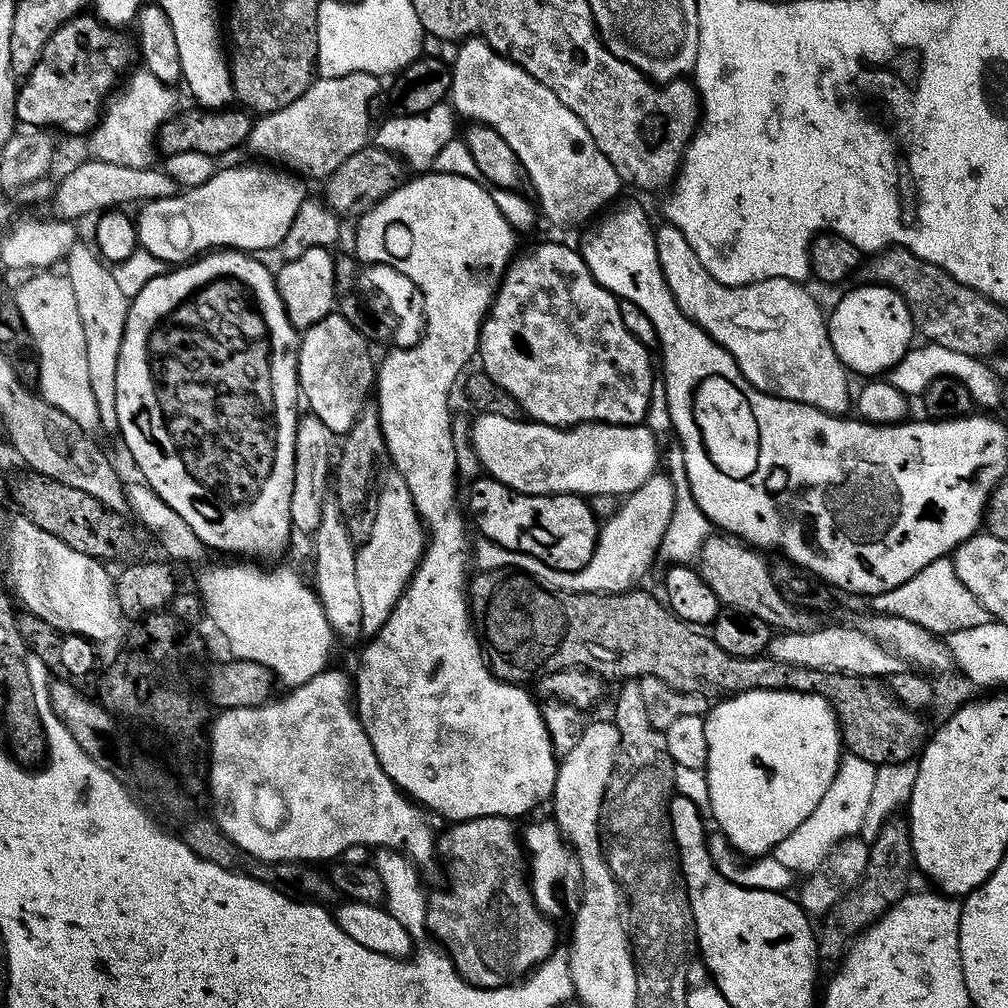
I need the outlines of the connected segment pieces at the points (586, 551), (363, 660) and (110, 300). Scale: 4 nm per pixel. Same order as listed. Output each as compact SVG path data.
M491 478L471 481L468 512L480 527L479 535L506 550L533 556L536 560L558 571L582 570L594 554L598 521L591 503L575 494L531 496L516 492Z
M428 170L412 177L405 179L404 183L397 186L389 196L379 200L370 211L359 217L357 224L360 225L356 228L356 256L364 264L393 264L395 268L404 269L405 274L418 286L424 299L423 336L420 337L418 343L409 348L393 347L392 352L386 353L384 361L379 361L378 367L375 369L374 396L376 394L376 401L374 401L374 407L377 416L380 417L380 429L384 435L386 456L392 459L392 464L396 467L393 469L398 470L398 474L406 482L416 507L416 513L420 515L421 521L426 525L428 537L426 551L420 557L420 564L416 567L416 573L412 575L412 581L404 587L404 592L398 598L396 605L392 607L388 620L381 626L380 631L369 639L372 641L365 646L364 653L360 656L360 669L356 672L356 680L354 676L354 708L382 770L395 782L396 787L411 797L417 805L423 806L429 813L432 811L437 812L440 816L445 816L448 822L473 820L483 816L517 818L516 816L526 815L531 808L538 807L543 800L545 803L551 797L556 785L558 756L552 751L550 734L544 725L544 713L541 705L539 703L536 705L532 701L527 687L519 684L507 684L504 680L497 680L492 675L492 669L488 667L481 643L479 646L476 642L476 632L472 629L472 620L468 617L470 601L466 591L466 581L470 576L470 571L468 572L470 540L464 537L464 524L460 521L459 514L456 513L456 480L458 481L456 449L458 444L457 441L452 441L452 416L448 413L448 395L452 392L452 383L456 379L458 379L457 381L461 379L460 371L467 366L468 359L471 356L473 359L477 355L480 346L480 328L484 325L484 317L487 316L488 307L492 305L492 300L496 297L496 291L500 289L500 280L514 259L518 233L510 226L510 222L502 214L502 210L498 210L491 191L479 179L471 180L458 174L435 170Z
M83 241L72 244L64 259L67 276L78 307L78 314L86 339L86 359L88 377L96 400L101 429L118 430L117 416L117 364L124 337L125 322L128 317L130 300L119 289L111 269L101 257Z

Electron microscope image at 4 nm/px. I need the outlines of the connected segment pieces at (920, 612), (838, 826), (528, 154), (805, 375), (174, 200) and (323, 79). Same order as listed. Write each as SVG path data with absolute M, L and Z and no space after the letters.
M948 558L930 562L930 566L914 574L914 578L902 582L902 586L894 586L894 590L886 590L879 596L871 597L870 604L873 604L872 608L877 613L906 618L937 634L979 626L990 620L986 606L982 606L982 602L978 602L978 598L974 598L966 586L962 586L962 578L958 578Z
M851 754L841 755L834 782L830 782L830 790L822 794L822 802L814 806L810 818L806 818L806 822L802 822L798 830L794 830L785 840L778 842L774 850L778 862L795 874L810 874L845 838L855 837L866 816L876 771L877 765L866 762L866 758L858 758Z
M471 36L463 41L451 69L452 88L449 97L455 113L459 117L466 117L466 120L490 125L505 138L527 170L528 181L538 194L536 200L543 217L545 214L554 225L576 226L587 223L586 220L592 214L597 215L622 189L622 181L614 166L610 165L610 160L595 145L590 132L577 115L571 114L549 87L542 85L536 78L531 78L512 60L498 55L484 40Z
M667 222L661 225L661 228L655 229L658 262L678 306L690 319L695 320L699 328L706 330L714 342L721 344L732 355L746 382L771 396L802 402L806 406L828 412L831 416L844 416L848 408L850 373L838 354L834 354L826 312L820 309L819 302L804 289L805 285L786 278L759 280L753 284L740 284L736 288L720 284L708 273L706 266L698 262L694 250L690 250L690 242L682 238L682 230Z
M264 162L252 163L256 164L240 164L237 168L221 167L219 170L213 172L212 177L202 186L189 188L170 198L147 201L147 203L141 207L144 209L141 210L140 217L137 215L134 220L139 247L148 251L154 258L164 261L165 265L168 266L179 266L191 261L193 258L199 257L201 254L207 253L209 250L239 250L249 254L264 254L260 252L266 251L267 248L275 249L286 238L286 230L290 230L290 226L294 222L294 218L298 214L298 206L302 206L302 202L306 199L306 192L304 192L305 181L291 171L281 170L279 167L269 166Z
M369 72L320 76L312 81L306 94L302 94L302 98L290 102L290 106L286 106L282 110L261 115L253 123L248 135L247 151L252 151L256 155L253 157L259 158L261 161L283 166L301 177L320 176L320 178L326 178L331 172L338 170L338 166L342 166L342 162L346 162L346 158L350 158L350 154L365 147L367 140L364 139L367 136L369 139L370 136L370 130L368 134L368 107L371 106L380 84L382 84L381 77Z

